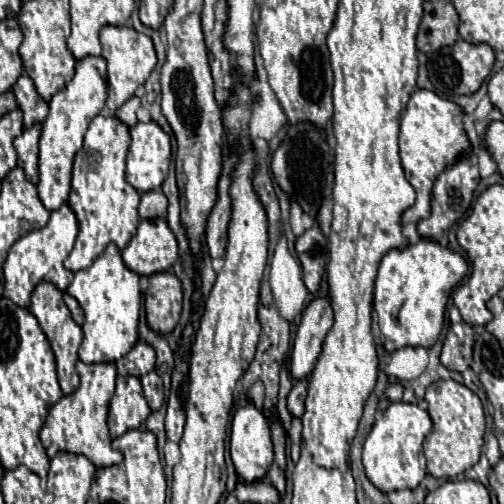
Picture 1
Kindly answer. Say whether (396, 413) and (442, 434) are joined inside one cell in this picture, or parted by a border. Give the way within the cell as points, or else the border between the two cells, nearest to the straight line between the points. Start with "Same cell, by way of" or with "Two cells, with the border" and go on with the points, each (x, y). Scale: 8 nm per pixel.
Two cells, with the border (425, 407), (433, 423), (432, 432), (425, 438), (425, 441), (422, 445), (426, 456), (426, 467), (428, 472)

